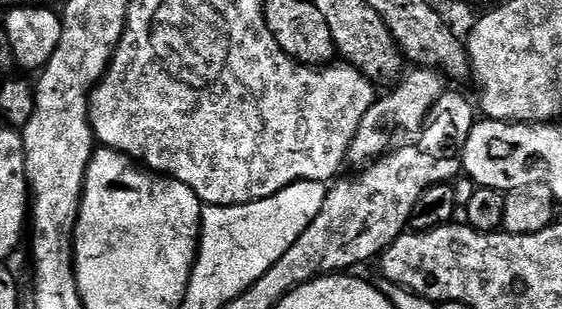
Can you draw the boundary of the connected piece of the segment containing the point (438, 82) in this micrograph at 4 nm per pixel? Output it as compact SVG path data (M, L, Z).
M435 68L415 69L419 70L413 71L412 74L410 71L392 94L387 94L384 98L382 95L376 100L361 120L349 155L350 161L352 163L355 161L359 168L366 167L403 146L412 145L428 125L433 111L438 107L439 100L445 93L444 75Z

